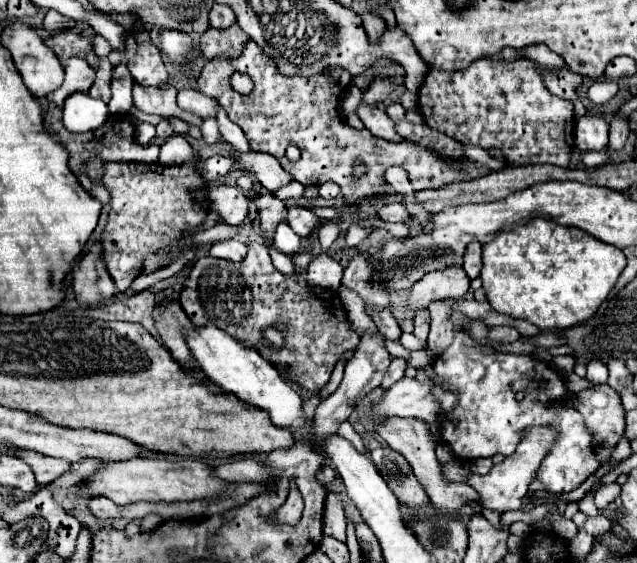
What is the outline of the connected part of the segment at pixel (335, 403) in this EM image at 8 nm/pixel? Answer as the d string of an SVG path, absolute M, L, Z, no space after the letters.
M380 333L378 335L364 335L360 339L360 345L356 347L354 357L346 363L344 379L342 379L340 387L332 395L322 399L322 403L318 405L316 415L314 415L316 429L320 429L320 433L336 433L338 423L342 423L350 417L356 401L380 385L380 377L384 377L384 369L388 369L388 365L390 365L390 355L384 349L384 337L380 337Z

